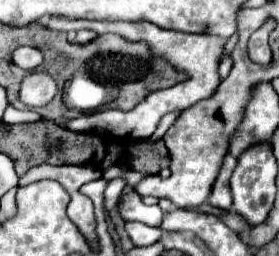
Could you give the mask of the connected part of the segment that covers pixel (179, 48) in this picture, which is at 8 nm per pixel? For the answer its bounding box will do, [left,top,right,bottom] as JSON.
[47,17,227,143]

